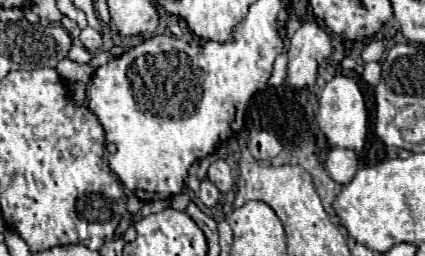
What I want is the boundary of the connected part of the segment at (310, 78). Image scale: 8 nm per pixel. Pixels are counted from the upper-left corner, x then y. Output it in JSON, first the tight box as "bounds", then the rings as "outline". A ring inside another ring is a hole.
{"bounds":[287,21,331,89],"outline":[[[315,21],[303,23],[291,37],[287,85],[295,89],[313,85],[319,65],[317,57],[329,57],[331,53],[331,37]]]}

